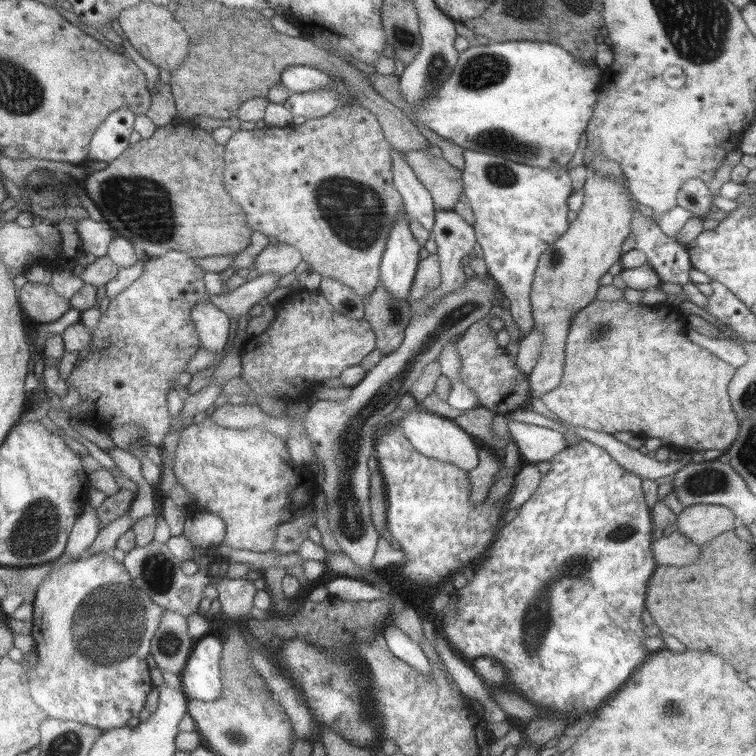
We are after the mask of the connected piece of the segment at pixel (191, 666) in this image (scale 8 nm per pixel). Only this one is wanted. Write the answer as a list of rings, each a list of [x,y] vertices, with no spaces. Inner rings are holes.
[[[206,635],[197,640],[180,674],[187,699],[214,702],[222,696],[221,654],[223,640]]]

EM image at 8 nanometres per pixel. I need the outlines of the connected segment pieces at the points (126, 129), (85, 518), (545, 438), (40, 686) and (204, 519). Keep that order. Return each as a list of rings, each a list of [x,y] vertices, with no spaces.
[[[128,107],[111,112],[93,134],[88,159],[107,163],[116,160],[130,146],[135,116]]]
[[[86,503],[70,531],[63,556],[74,559],[78,555],[84,555],[97,539],[100,532],[98,523],[95,509]]]
[[[510,413],[500,416],[506,418],[510,436],[519,448],[518,454],[526,460],[527,464],[550,461],[554,455],[568,447],[568,442],[562,436],[562,432],[534,426],[534,424],[513,422],[512,419],[507,418],[508,415]]]
[[[100,552],[94,554],[86,560],[80,562],[70,562],[64,564],[60,568],[50,570],[37,588],[35,598],[33,600],[33,632],[32,636],[36,642],[35,649],[38,653],[38,662],[36,667],[30,667],[27,670],[27,677],[30,685],[30,696],[32,700],[43,708],[50,718],[60,720],[70,720],[80,722],[92,727],[98,727],[103,730],[120,728],[126,725],[128,720],[136,718],[142,712],[142,708],[146,704],[146,698],[154,686],[151,679],[152,663],[147,661],[151,652],[151,640],[158,628],[163,608],[158,606],[147,594],[143,594],[140,588],[132,580],[132,577],[126,572],[123,562],[118,562],[112,556],[112,553]]]
[[[190,512],[184,525],[186,536],[194,547],[210,549],[222,542],[226,523],[217,515],[205,512]]]

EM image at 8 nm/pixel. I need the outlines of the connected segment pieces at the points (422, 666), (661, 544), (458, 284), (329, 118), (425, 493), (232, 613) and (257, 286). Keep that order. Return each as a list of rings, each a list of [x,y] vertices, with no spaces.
[[[392,622],[384,625],[380,631],[386,639],[388,650],[394,656],[416,667],[420,674],[429,675],[431,661],[413,638]]]
[[[679,530],[672,532],[669,536],[660,537],[653,542],[652,554],[657,566],[682,567],[696,563],[700,555],[700,545],[689,539]]]
[[[435,206],[435,225],[432,236],[437,242],[437,255],[441,266],[441,285],[434,292],[426,296],[426,298],[423,298],[423,300],[410,302],[411,318],[409,318],[409,322],[413,319],[413,316],[419,316],[419,314],[425,313],[431,306],[434,306],[434,303],[446,293],[461,289],[467,279],[464,273],[462,259],[473,250],[473,246],[477,242],[474,227],[464,221],[464,218],[460,214],[442,209],[439,206]]]
[[[342,105],[322,118],[306,119],[301,125],[292,123],[286,128],[265,126],[263,129],[233,131],[230,140],[225,144],[224,182],[229,193],[244,208],[246,225],[253,231],[258,230],[269,238],[276,238],[276,240],[295,246],[302,253],[303,260],[309,264],[308,270],[317,272],[322,277],[335,278],[343,282],[365,301],[381,276],[381,258],[391,228],[398,220],[410,222],[401,194],[394,187],[391,149],[392,146],[386,140],[377,116],[371,110],[360,105]]]
[[[383,426],[378,434],[374,448],[379,471],[383,477],[387,494],[387,527],[393,539],[397,540],[404,552],[404,566],[401,575],[412,580],[416,586],[434,586],[436,582],[446,582],[455,573],[469,573],[486,551],[497,539],[502,527],[503,516],[507,512],[509,498],[502,501],[485,500],[480,504],[472,503],[472,486],[468,471],[454,464],[442,462],[418,453],[408,438],[404,437],[400,426],[392,429]]]
[[[224,576],[217,580],[218,582],[214,586],[218,590],[217,598],[221,602],[222,612],[230,620],[236,622],[239,622],[245,616],[249,616],[257,593],[253,577],[229,579]]]
[[[266,273],[250,281],[247,280],[227,295],[208,293],[207,297],[210,303],[221,308],[228,316],[236,318],[237,322],[240,316],[247,315],[250,319],[249,310],[253,305],[265,302],[267,296],[278,288],[280,278],[280,275]]]

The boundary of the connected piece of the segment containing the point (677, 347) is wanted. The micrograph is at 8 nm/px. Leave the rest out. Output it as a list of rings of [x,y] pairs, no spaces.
[[[623,297],[618,301],[594,301],[582,310],[579,310],[570,321],[567,330],[565,357],[563,358],[563,377],[558,388],[551,390],[548,394],[541,396],[541,400],[547,408],[563,421],[572,426],[582,426],[590,430],[598,430],[614,435],[616,432],[631,432],[637,436],[646,438],[665,439],[668,446],[674,448],[692,449],[696,451],[721,450],[728,451],[736,441],[739,432],[739,420],[736,419],[731,409],[728,385],[736,372],[736,369],[721,358],[718,358],[710,350],[694,344],[688,337],[685,316],[674,304],[659,303],[657,305],[646,305],[644,303],[628,303]]]

